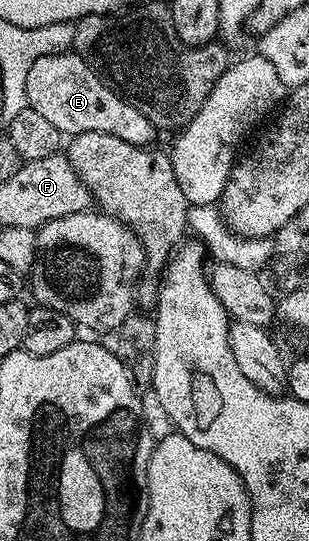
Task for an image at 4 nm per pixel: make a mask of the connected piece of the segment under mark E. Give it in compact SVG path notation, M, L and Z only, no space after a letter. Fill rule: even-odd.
M62 52L39 56L27 72L25 101L28 109L40 112L46 120L51 120L62 135L72 136L83 132L107 132L119 136L136 146L148 147L155 134L155 128L143 112L126 102L93 67L85 63L76 52Z

